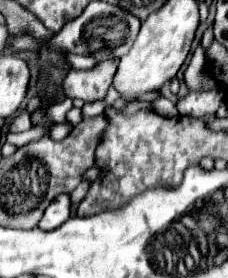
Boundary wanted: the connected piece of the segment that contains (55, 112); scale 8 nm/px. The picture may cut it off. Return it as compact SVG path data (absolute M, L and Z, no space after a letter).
M64 98L62 102L56 102L54 106L50 106L48 108L48 114L46 114L48 120L50 120L50 126L68 122L66 120L66 112L70 112L70 108L72 108L72 98Z

